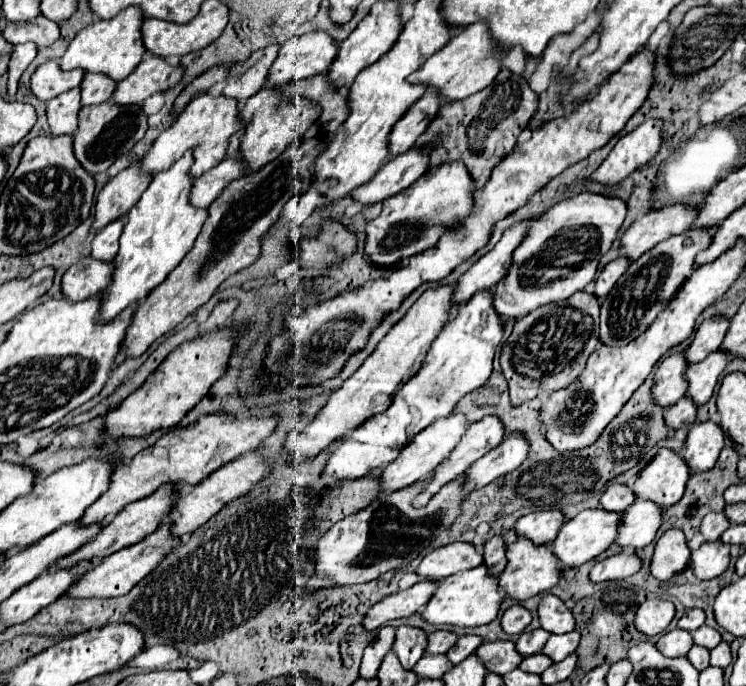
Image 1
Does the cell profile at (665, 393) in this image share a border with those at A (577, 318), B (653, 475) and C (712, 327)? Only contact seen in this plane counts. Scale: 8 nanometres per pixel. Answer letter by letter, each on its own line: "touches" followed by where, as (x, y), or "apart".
A: apart
B: apart
C: touches (685, 359)

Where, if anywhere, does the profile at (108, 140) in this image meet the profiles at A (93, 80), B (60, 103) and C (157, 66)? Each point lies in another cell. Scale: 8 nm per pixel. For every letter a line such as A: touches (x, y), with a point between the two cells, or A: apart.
A: touches (96, 103)
B: touches (77, 120)
C: touches (123, 105)

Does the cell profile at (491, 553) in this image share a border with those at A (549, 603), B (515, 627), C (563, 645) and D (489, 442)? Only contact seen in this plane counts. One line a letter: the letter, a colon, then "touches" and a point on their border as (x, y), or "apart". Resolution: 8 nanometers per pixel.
A: apart
B: apart
C: apart
D: apart

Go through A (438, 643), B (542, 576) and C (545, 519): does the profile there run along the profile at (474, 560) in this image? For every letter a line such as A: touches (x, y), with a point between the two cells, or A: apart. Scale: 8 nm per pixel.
A: apart
B: apart
C: apart

